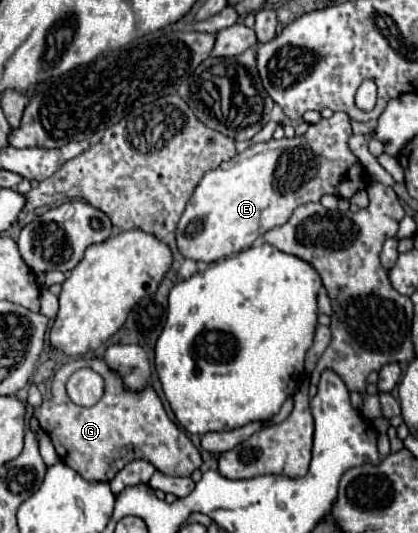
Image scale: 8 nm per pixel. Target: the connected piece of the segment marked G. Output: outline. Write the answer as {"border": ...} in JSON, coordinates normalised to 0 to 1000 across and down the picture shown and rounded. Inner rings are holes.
{"border":[[[246,670],[179,674],[151,685],[127,707],[122,741],[127,745],[89,767],[89,786],[103,809],[122,820],[141,861],[184,887],[194,887],[194,895],[203,895],[208,902],[261,906],[304,869],[323,861],[347,861],[366,869],[376,884],[419,895],[452,895],[467,880],[481,876],[481,846],[452,824],[447,854],[447,816],[428,809],[428,801],[400,782],[371,730],[352,722],[337,734],[309,734],[289,704],[266,696]],[[194,689],[213,689],[251,711],[251,737],[222,764],[179,760],[156,734],[156,719],[170,707],[170,700]]]}

